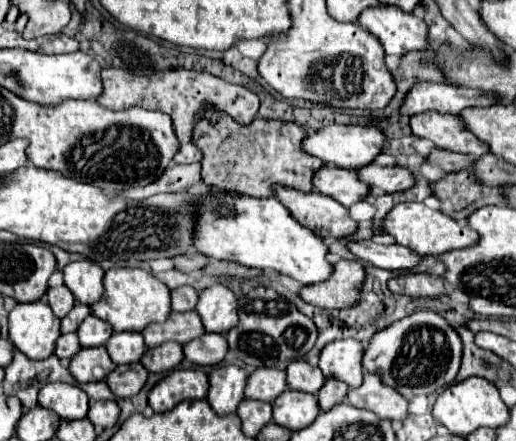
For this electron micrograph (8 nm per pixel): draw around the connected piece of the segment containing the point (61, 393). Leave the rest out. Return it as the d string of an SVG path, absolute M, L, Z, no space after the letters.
M50 383L38 393L38 405L52 409L60 419L84 419L90 399L78 385Z

